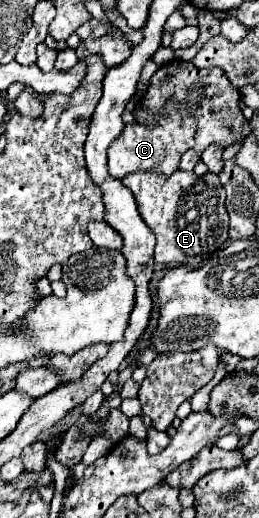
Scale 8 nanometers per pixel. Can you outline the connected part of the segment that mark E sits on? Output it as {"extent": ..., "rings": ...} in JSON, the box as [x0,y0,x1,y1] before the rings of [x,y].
{"extent":[122,171,226,265],"rings":[[[176,171],[170,177],[156,173],[134,173],[126,175],[122,183],[132,191],[140,217],[156,235],[154,261],[158,265],[196,265],[226,243],[226,193],[216,175],[206,173],[204,177],[196,177],[192,171]]]}

